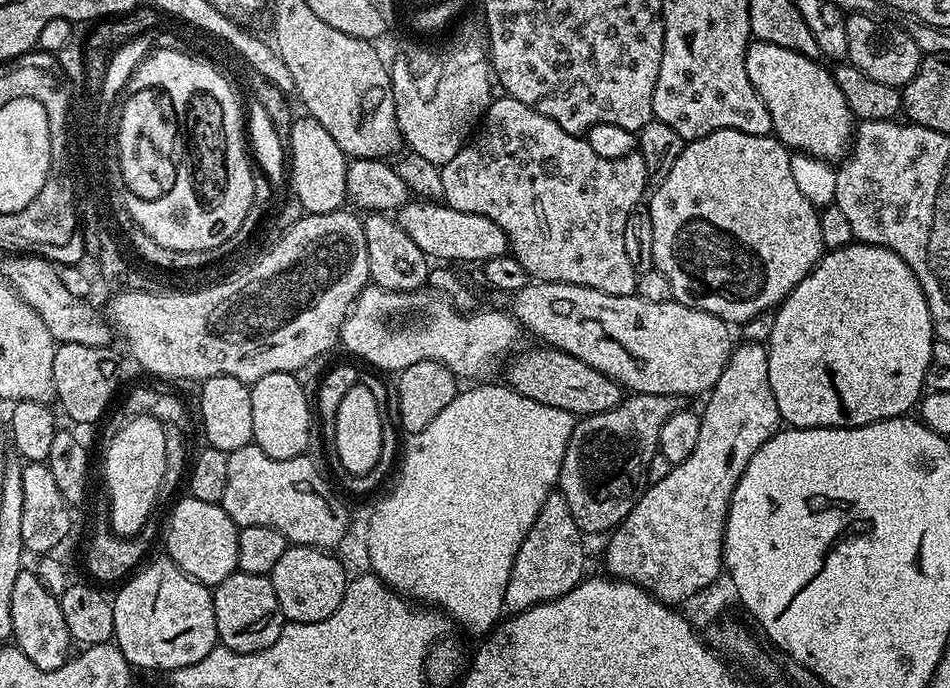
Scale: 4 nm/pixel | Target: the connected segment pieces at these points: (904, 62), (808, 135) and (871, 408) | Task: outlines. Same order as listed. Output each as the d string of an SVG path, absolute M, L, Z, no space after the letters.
M861 12L845 15L847 63L862 70L862 74L868 75L869 78L883 82L885 86L903 89L904 85L910 82L910 78L918 74L922 53L907 27L900 25L899 28L896 24L887 24L880 19L879 15L867 16Z
M753 39L746 50L746 74L750 74L750 82L770 114L776 138L790 150L834 162L838 157L841 159L851 147L854 117L850 106L846 106L846 98L842 98L842 90L838 90L835 75L829 69L827 72L823 66L820 60L811 60L794 50L786 50L786 46L774 46L757 39Z
M859 242L825 251L819 262L810 270L810 274L802 278L802 282L798 282L798 286L794 286L794 290L775 309L775 314L774 331L766 341L766 347L770 370L770 390L774 390L774 402L778 402L778 414L785 425L793 428L857 428L879 420L903 416L917 407L925 391L926 366L930 366L930 350L934 333L926 294L922 294L922 286L914 270L910 270L910 266L902 262L897 252L886 250L882 246Z

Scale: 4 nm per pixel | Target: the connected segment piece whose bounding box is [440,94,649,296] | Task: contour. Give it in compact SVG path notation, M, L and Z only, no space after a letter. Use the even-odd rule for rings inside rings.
M500 94L500 97L497 95L491 101L475 135L463 144L454 158L450 158L441 167L440 173L442 174L442 190L444 191L443 203L449 204L454 210L462 210L466 214L482 214L482 218L490 218L490 222L502 226L508 239L511 255L515 256L516 260L522 264L533 281L590 286L590 290L602 290L602 294L614 294L615 296L636 295L636 277L638 274L634 270L634 266L630 266L626 255L626 245L623 244L622 237L626 231L626 218L632 213L632 209L645 199L644 188L649 187L646 162L640 157L639 151L626 154L622 158L601 158L599 154L594 154L594 150L590 150L584 136L570 134L566 130L562 130L562 126L558 126L558 122L550 122L550 118L538 114L538 110L518 102L513 96Z

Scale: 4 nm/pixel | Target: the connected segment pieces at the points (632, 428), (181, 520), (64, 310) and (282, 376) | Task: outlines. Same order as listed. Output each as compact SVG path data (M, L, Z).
M628 394L621 399L618 406L593 416L577 419L574 430L570 434L570 442L566 446L566 454L560 463L560 479L558 491L566 498L566 506L570 506L570 514L580 527L581 533L604 532L611 533L612 529L634 510L641 492L646 487L646 477L650 462L658 454L660 443L658 434L662 422L670 414L674 414L682 406L679 396L659 396L658 394Z
M185 495L183 499L177 499L171 505L172 517L168 520L168 529L165 527L162 532L164 548L168 551L165 552L167 559L173 560L187 576L198 583L218 585L231 572L237 571L240 529L230 518L230 514L226 514L223 504L198 502L198 498L189 495Z
M38 254L32 256L16 256L4 264L3 279L11 284L21 298L46 322L46 330L59 343L78 342L82 346L98 346L108 348L114 332L111 327L96 313L94 305L87 299L74 297L62 286L62 278L57 265L51 260L44 260Z
M291 372L266 374L266 378L251 385L254 410L253 441L270 458L294 458L309 450L308 439L314 436L314 412L310 400L302 394L301 386Z

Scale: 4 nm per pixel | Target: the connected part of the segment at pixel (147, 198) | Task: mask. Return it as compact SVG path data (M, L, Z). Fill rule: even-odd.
M160 48L148 53L134 70L132 77L124 87L118 100L118 118L120 119L120 132L118 133L118 154L124 156L124 180L127 188L132 188L134 199L133 219L142 231L150 234L158 246L166 246L177 250L191 250L218 247L226 242L236 231L243 226L250 210L251 200L254 196L254 164L250 159L250 149L246 143L246 120L242 115L242 104L236 101L236 92L228 85L228 80L212 64L191 56L188 52L179 52L176 48Z

